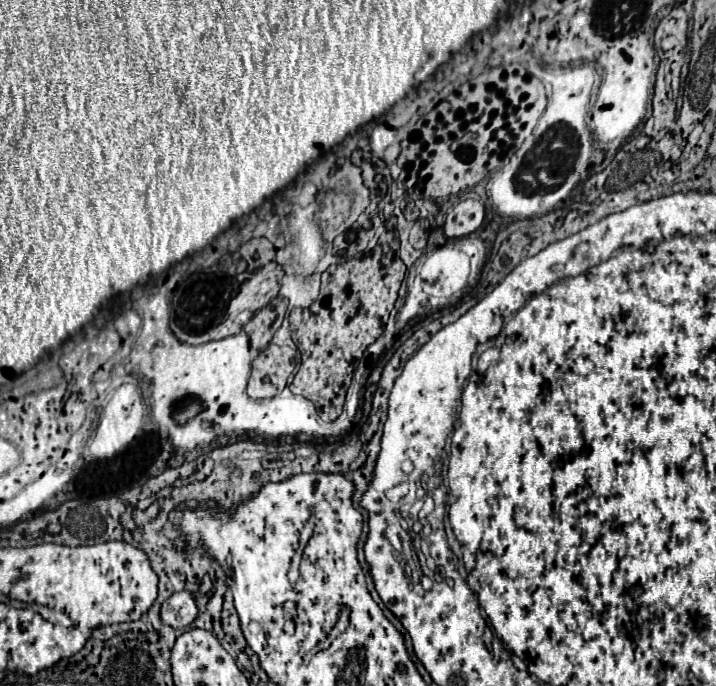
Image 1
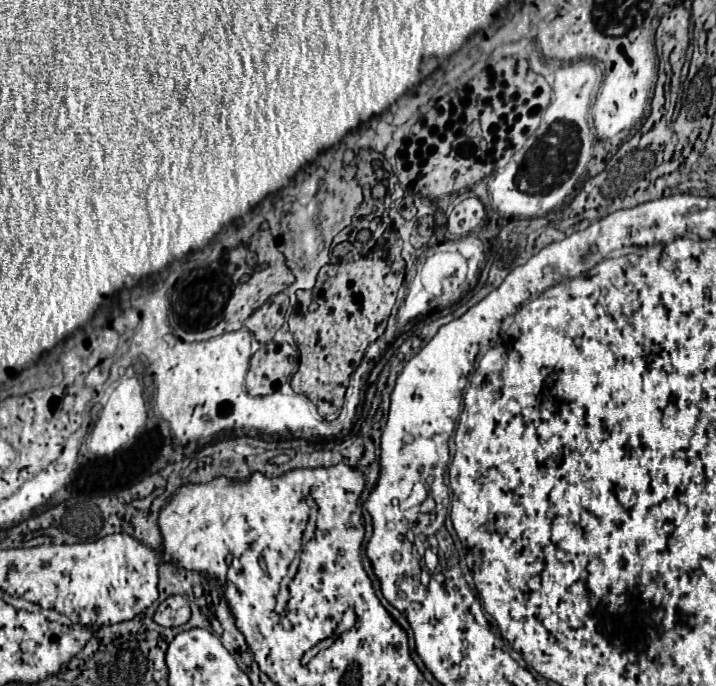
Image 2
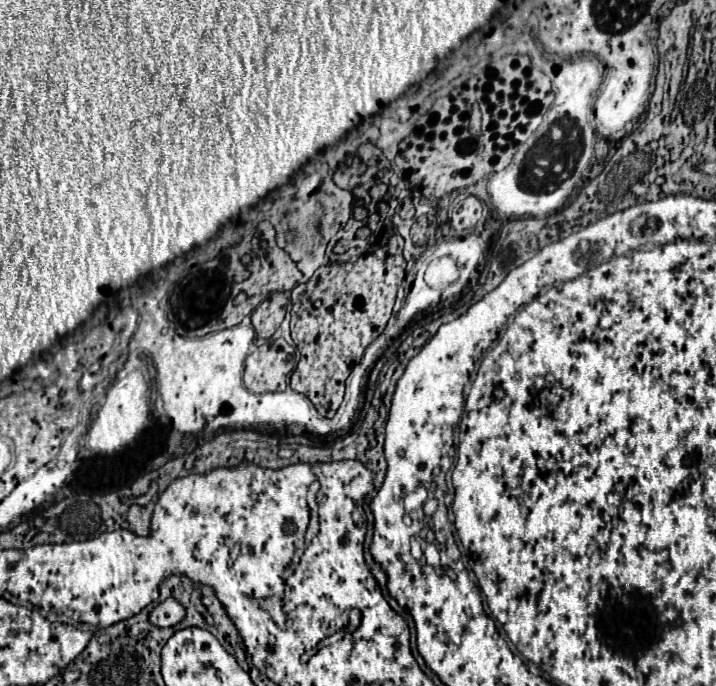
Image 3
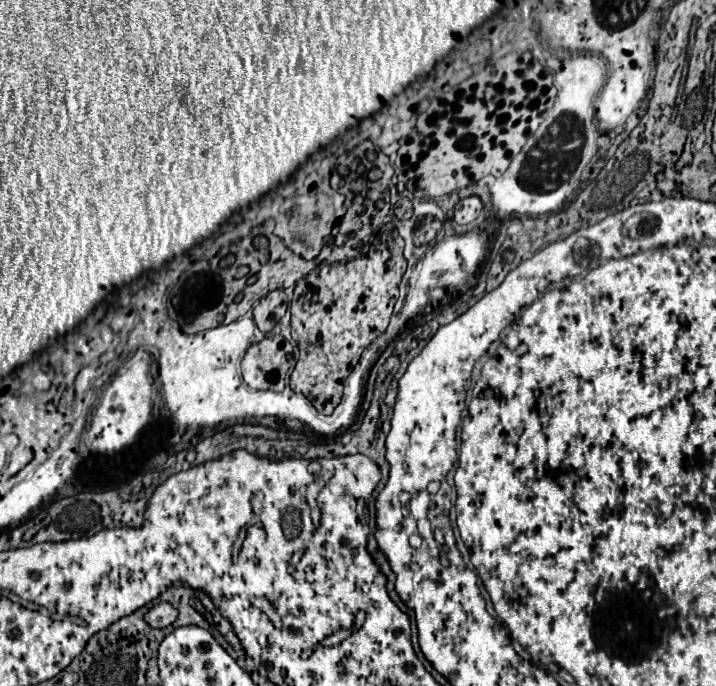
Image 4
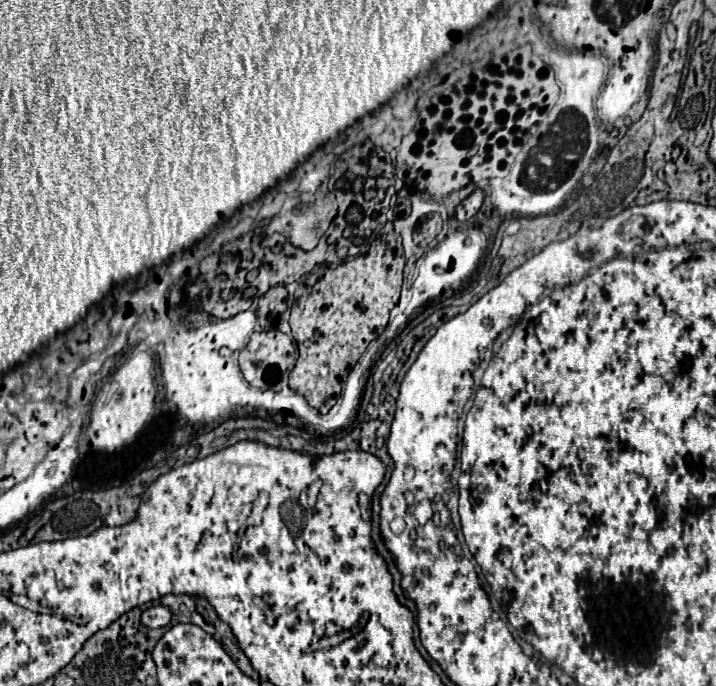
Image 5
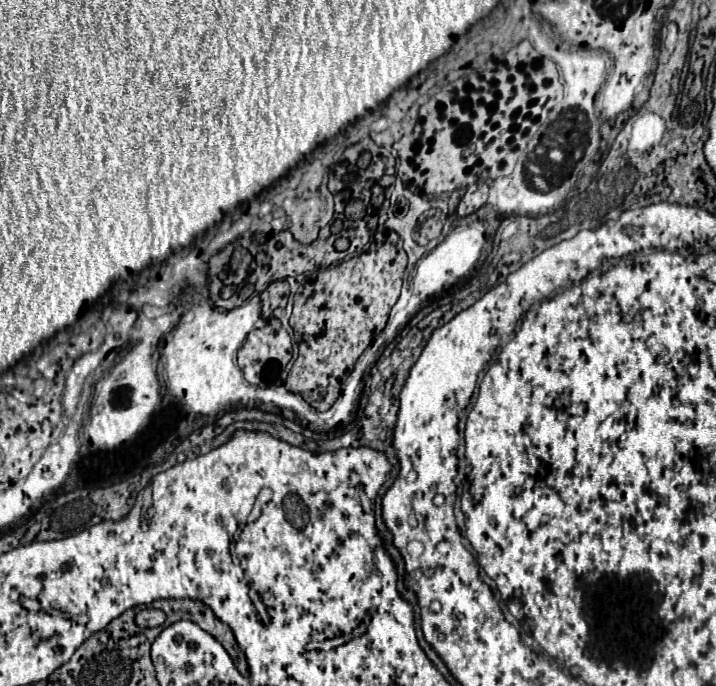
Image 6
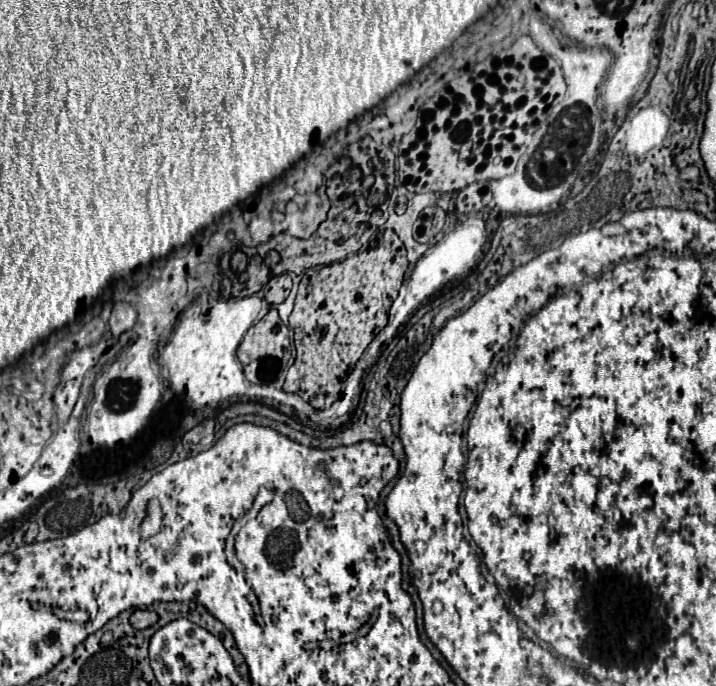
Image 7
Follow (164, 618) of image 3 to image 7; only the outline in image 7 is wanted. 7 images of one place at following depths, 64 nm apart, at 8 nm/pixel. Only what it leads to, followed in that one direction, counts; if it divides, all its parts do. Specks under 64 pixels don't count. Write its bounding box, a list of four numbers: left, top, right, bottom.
[130,610,158,630]

